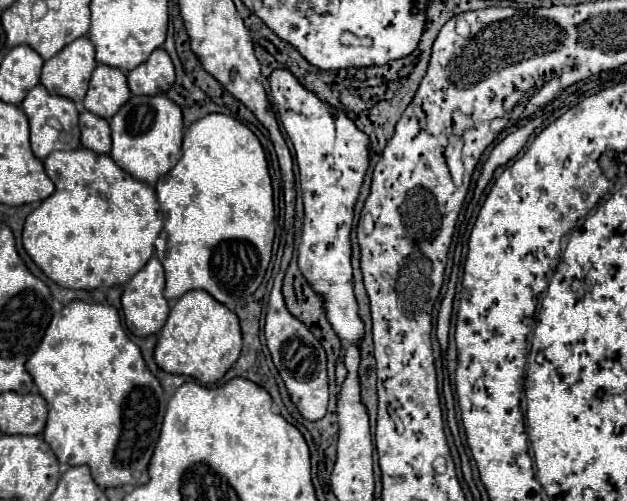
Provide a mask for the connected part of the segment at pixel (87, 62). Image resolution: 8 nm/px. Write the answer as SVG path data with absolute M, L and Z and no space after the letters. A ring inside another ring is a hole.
M82 36L44 64L40 84L44 84L48 92L56 92L56 96L68 96L72 102L82 102L90 74L96 66L94 46Z

